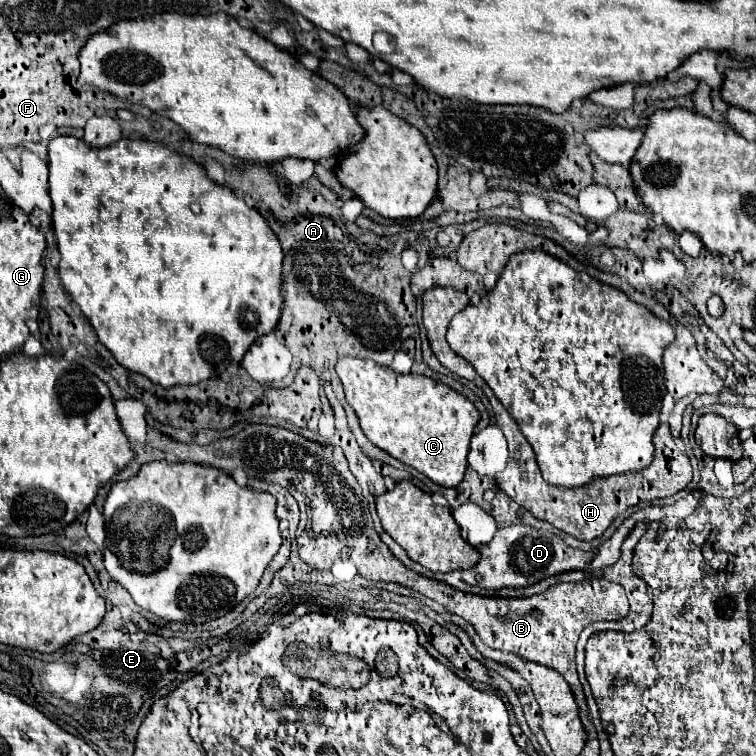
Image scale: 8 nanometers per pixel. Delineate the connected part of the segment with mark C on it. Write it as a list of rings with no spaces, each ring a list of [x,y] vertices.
[[[340,358],[336,374],[344,384],[346,400],[354,408],[362,432],[372,444],[440,486],[454,488],[464,478],[470,438],[480,420],[476,406],[466,396],[428,376],[396,374],[392,368],[362,358]]]

